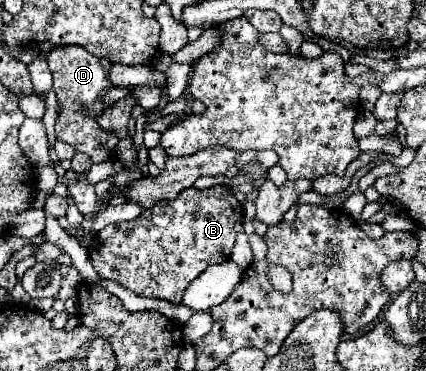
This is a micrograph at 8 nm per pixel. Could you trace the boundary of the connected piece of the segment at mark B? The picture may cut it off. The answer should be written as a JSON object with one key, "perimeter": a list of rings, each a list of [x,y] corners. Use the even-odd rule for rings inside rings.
{"perimeter":[[[212,186],[206,190],[186,188],[174,202],[152,206],[150,210],[144,210],[138,218],[130,222],[106,226],[92,238],[88,246],[88,256],[94,270],[102,278],[110,278],[122,284],[124,288],[136,292],[138,296],[160,298],[172,304],[180,304],[184,290],[194,278],[198,278],[210,264],[222,264],[230,260],[236,234],[244,232],[242,222],[244,222],[244,208],[228,186]]]}

